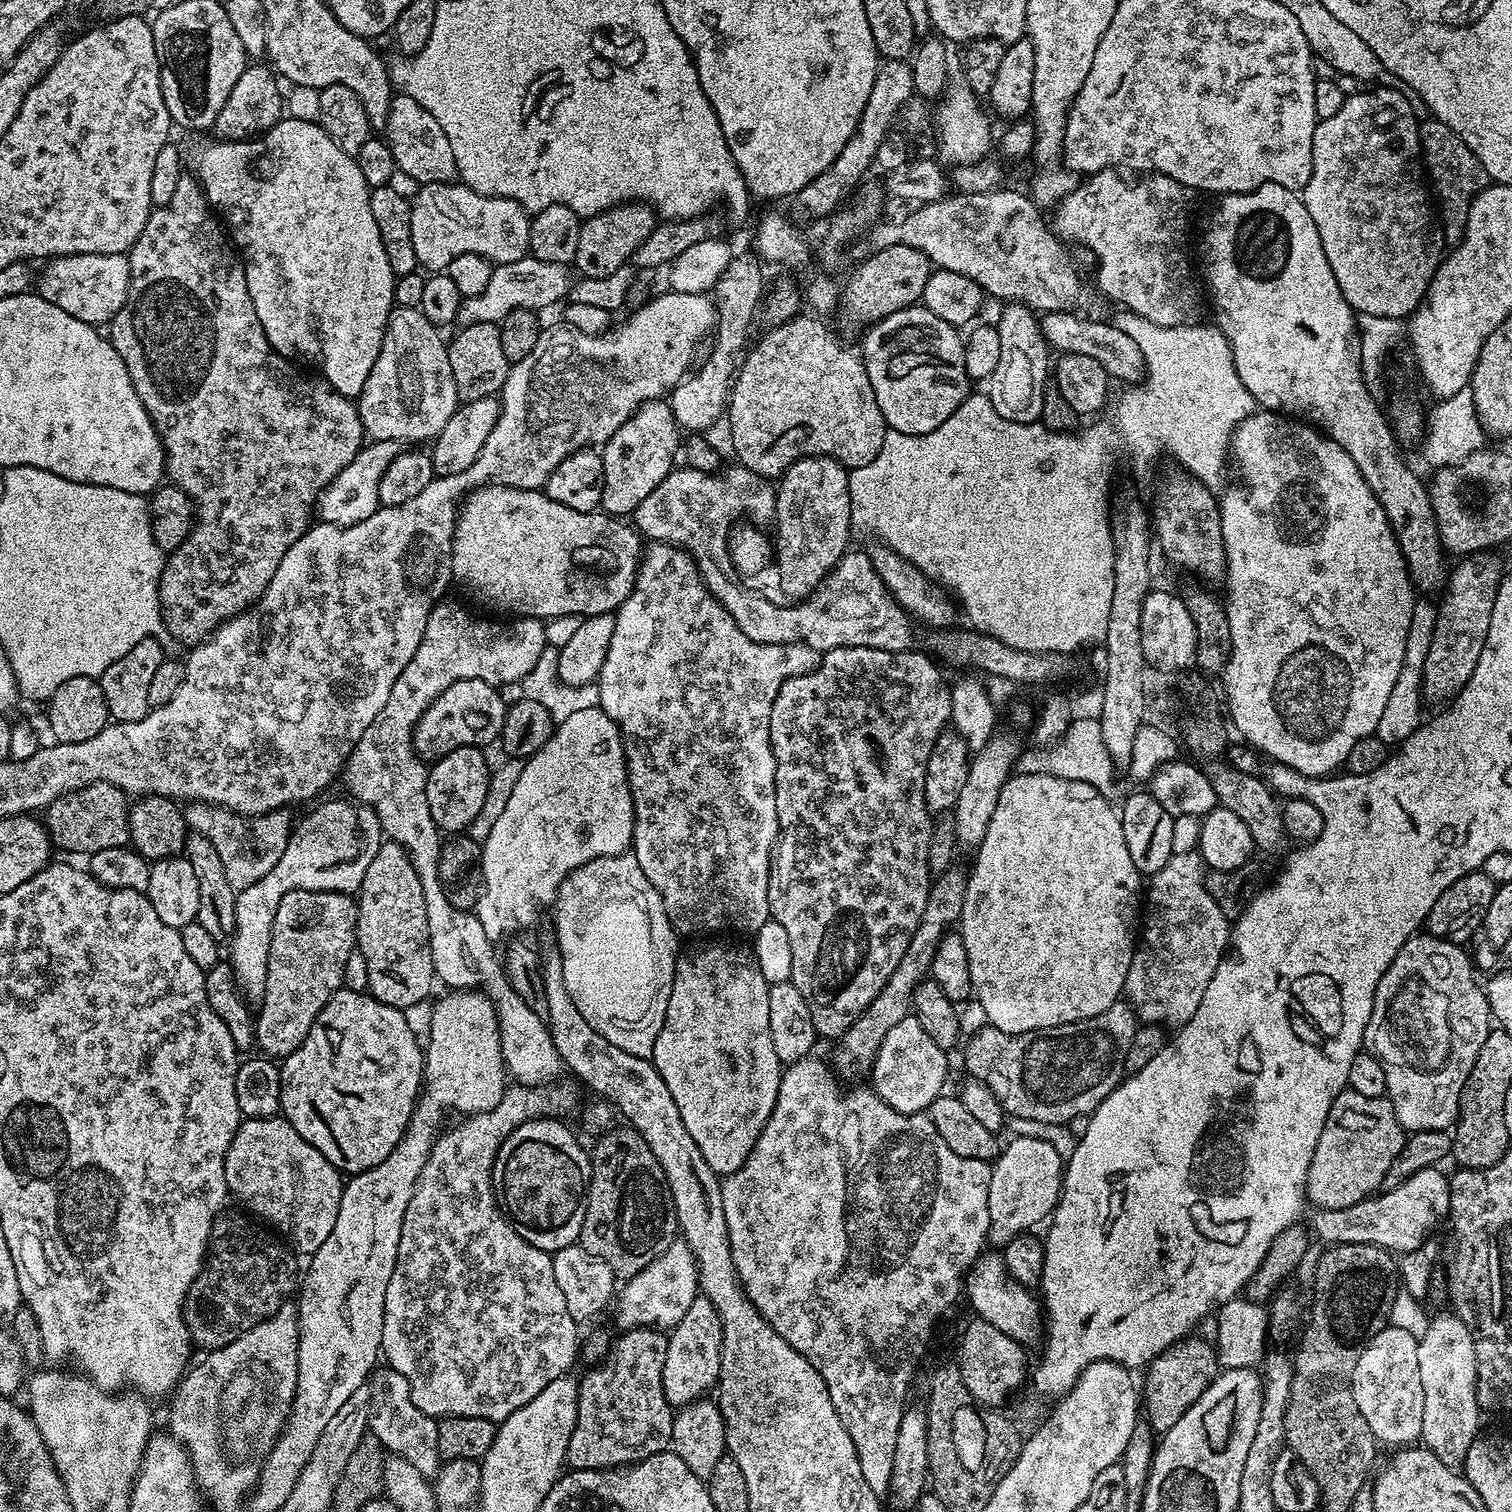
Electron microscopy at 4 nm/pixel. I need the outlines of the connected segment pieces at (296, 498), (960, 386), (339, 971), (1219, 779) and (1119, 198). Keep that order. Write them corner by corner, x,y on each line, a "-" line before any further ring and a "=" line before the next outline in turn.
181,175
178,186
170,198
170,202
153,207
152,213
148,215
148,221
142,230
142,234
138,234
138,242
134,242
134,246
128,249
126,255
128,257
128,265
130,266
130,290
128,291
126,302
122,306
122,310
118,310
118,314
110,321
112,326
110,339
114,350
118,350
122,362
126,362
126,370
130,374
130,382
134,382
134,390
138,394
138,398
142,402
146,414
152,419
152,425
155,426
156,433
160,436
160,441
164,447
164,467
166,469
167,479
175,484
176,487
181,488
182,491
192,499
192,507
194,509
192,533
185,538
182,546
178,546
173,552
167,553
164,569
160,575
160,613
164,619
165,633
167,633
169,637
172,635
174,639
181,640
182,643
188,644
187,646
195,646
199,644
200,641
208,639
208,637
211,636
220,625
225,624
227,620
234,619
239,612
247,612
248,609
255,604
256,599
264,593
266,586
270,586
270,578
274,578
274,570
278,570
278,566
282,562
286,550
290,550
290,546
294,546
294,542
298,542
298,538
302,538
302,534
308,531
310,527
308,515
310,517
313,515
314,505
318,497
320,497
320,491
360,453
361,448
363,448
366,443
366,433
364,431
364,424
360,420
360,409
349,397
338,394
319,375
311,374
312,376
307,376
306,373
299,372
299,370
296,369
299,367
297,367
293,361
288,360
284,356
279,356
279,354
268,345
268,339
262,330
262,322
258,322
258,314
254,310
254,302
250,298
250,290
246,286
246,274
244,273
243,263
238,259
237,253
234,251
233,245
230,243
229,237
226,235
217,213
214,211
212,205
208,203
207,198
205,198
204,191
200,188
200,181
196,179
195,175
=
923,303
903,308
867,329
862,359
874,386
878,410
893,432
904,436
930,434
970,395
964,361
964,340
955,327
925,308
=
290,890
290,894
286,894
286,898
282,898
282,902
278,902
278,910
274,914
274,926
270,934
270,958
266,966
266,994
264,1001
258,1005
258,1011
255,1013
256,1022
256,1042
255,1047
265,1057
283,1058
289,1056
294,1050
298,1050
298,1046
302,1046
302,1042
306,1038
306,1034
310,1030
310,1026
314,1026
314,1018
318,1018
318,1014
322,1010
322,1006
326,1006
326,1002
330,1002
330,998
336,992
339,992
344,982
344,971
346,970
346,958
350,958
350,954
356,948
356,901
349,893
346,892
327,892
326,890
=
1232,764
1207,765
1206,771
1210,778
1210,786
1214,786
1217,805
1230,810
1242,822
1246,822
1246,830
1250,830
1253,845
1270,855
1276,856
1279,852
1287,853
1290,848
1290,841
1284,829
1284,813
1281,801
1272,797
1272,792
1267,788
1269,785
1263,779
1251,776
=
1116,170
1107,172
1097,172
1089,175
1088,180
1077,185
1077,188
1070,195
1064,197
1060,201
1056,212
1056,226
1054,224
1054,232
1061,241
1077,240
1080,244
1085,244
1090,251
1096,255
1096,284
1113,300
1114,303
1120,304
1121,309
1138,314
1142,318
1146,318
1150,322
1154,322
1158,326
1194,326
1201,323
1205,319
1204,304
1206,308
1206,296
1202,291
1201,285
1198,283
1198,276
1192,273
1192,260
1188,257
1188,196
1189,189
1184,188
1178,182
1174,182
1174,178
1166,178
1155,174
1145,175
1143,178
1136,178
1133,184
1127,184
1123,180
1121,173

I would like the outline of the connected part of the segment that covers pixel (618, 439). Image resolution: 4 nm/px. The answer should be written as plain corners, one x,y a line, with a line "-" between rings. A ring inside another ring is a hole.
667,399
641,404
636,413
602,445
604,458
604,497
600,508
608,515
628,518
637,506
673,471
676,452
682,448
682,429
-
681,435
681,436
680,436
-
673,463
673,464
672,464

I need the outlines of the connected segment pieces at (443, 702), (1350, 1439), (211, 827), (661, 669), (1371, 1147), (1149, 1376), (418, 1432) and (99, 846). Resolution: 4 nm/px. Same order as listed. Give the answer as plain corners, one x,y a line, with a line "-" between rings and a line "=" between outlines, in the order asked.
481,680
454,682
420,715
412,732
412,745
417,756
425,762
435,762
459,748
483,749
500,735
506,700
500,697
501,689
=
1334,1244
1326,1251
1329,1252
1322,1253
1316,1264
1316,1277
1312,1280
1312,1317
1300,1336
1296,1356
1294,1354
1293,1382
1285,1414
1284,1443
1304,1463
1306,1470
1314,1474
1321,1505
1325,1502
1352,1504
1354,1494
1365,1488
1373,1475
1372,1463
1376,1460
1376,1448
1378,1449
1376,1436
1370,1426
1366,1426
1366,1418
1362,1418
1358,1402
1354,1402
1354,1366
1358,1366
1358,1358
1370,1337
1389,1327
1391,1303
1402,1285
1397,1257
1387,1248
1376,1244
=
192,802
183,809
185,825
191,831
202,834
210,840
218,858
222,858
222,867
226,870
226,882
236,892
254,886
258,878
266,878
274,870
274,862
282,858
288,845
288,837
294,827
291,811
267,812
261,816
241,816
226,808
217,808
211,804
=
652,542
643,549
636,586
614,615
614,638
610,638
610,650
606,650
606,662
602,662
595,685
600,692
598,707
618,725
620,738
624,741
628,785
634,802
631,851
638,858
638,866
642,866
642,874
646,874
650,886
658,890
668,921
681,937
696,936
699,932
754,934
770,919
768,878
774,867
774,849
780,834
776,809
776,763
770,742
770,710
774,706
774,698
778,698
778,690
782,690
782,682
791,676
813,672
820,665
822,654
805,644
763,644
754,642
754,638
746,638
746,634
738,630
734,618
730,618
704,584
695,560
684,549
675,548
672,544
=
1345,1088
1338,1098
1334,1098
1330,1114
1326,1114
1326,1126
1322,1126
1322,1138
1318,1138
1318,1146
1314,1146
1314,1158
1304,1183
1307,1203
1317,1209
1342,1210
1343,1207
1354,1206
1371,1197
1383,1185
1387,1171
1394,1158
1398,1158
1405,1139
1404,1127
1398,1122
1390,1101
1384,1096
1367,1097
1352,1088
=
1185,1338
1177,1344
1171,1344
1162,1354
1153,1358
1143,1373
1144,1384
1148,1387
1148,1397
1142,1400
1142,1416
1152,1431
1163,1434
1198,1402
1198,1398
1205,1392
1218,1375
1217,1350
1211,1343
1204,1340
=
382,1366
373,1371
368,1387
371,1390
371,1406
368,1408
371,1435
378,1437
389,1453
413,1463
424,1476
435,1477
442,1463
438,1450
438,1422
435,1417
416,1408
408,1380
393,1368
=
94,782
76,792
68,792
49,804
42,816
42,823
57,849
91,854
108,847
122,847
129,843
129,797
110,782

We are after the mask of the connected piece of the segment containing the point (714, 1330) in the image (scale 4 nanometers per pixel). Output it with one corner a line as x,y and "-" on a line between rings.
697,1294
690,1302
682,1322
667,1333
666,1366
662,1366
662,1386
669,1404
679,1410
683,1406
701,1399
708,1391
717,1387
720,1378
720,1351
722,1350
722,1322
714,1302

